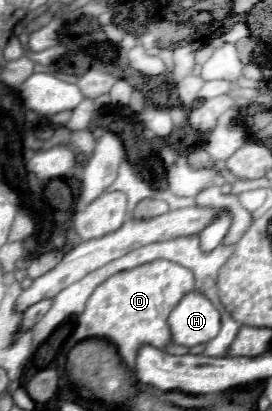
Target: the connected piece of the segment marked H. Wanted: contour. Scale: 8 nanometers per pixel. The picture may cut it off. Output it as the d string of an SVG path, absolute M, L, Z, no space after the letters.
M190 292L170 312L168 326L174 344L192 348L206 344L220 332L220 312L204 294Z

